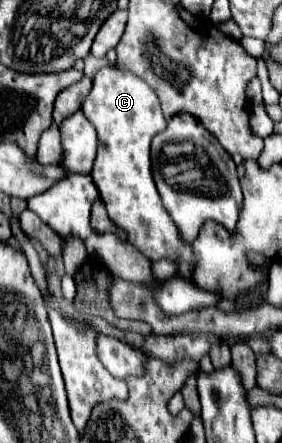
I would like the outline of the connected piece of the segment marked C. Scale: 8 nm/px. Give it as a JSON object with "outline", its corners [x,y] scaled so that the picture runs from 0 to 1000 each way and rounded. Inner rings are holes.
{"outline":[[[376,149],[333,172],[333,194],[291,235],[291,253],[348,298],[348,352],[319,397],[376,460],[383,488],[454,524],[454,546],[518,582],[638,587],[638,623],[674,623],[688,596],[681,560],[645,546],[624,506],[574,470],[532,384],[532,316],[589,289],[553,208],[468,163]]]}

